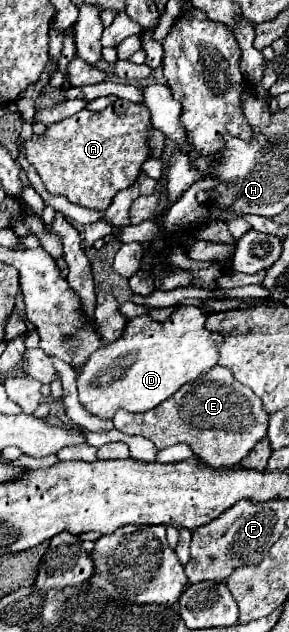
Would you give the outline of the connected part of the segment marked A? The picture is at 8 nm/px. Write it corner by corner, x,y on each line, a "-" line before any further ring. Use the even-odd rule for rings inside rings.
117,100
101,112
81,110
71,118
53,122
43,134
33,134
23,142
27,162
37,170
49,194
65,196
71,204
89,210
105,210
113,196
129,188
141,172
141,164
149,158
145,146
149,112
143,104

